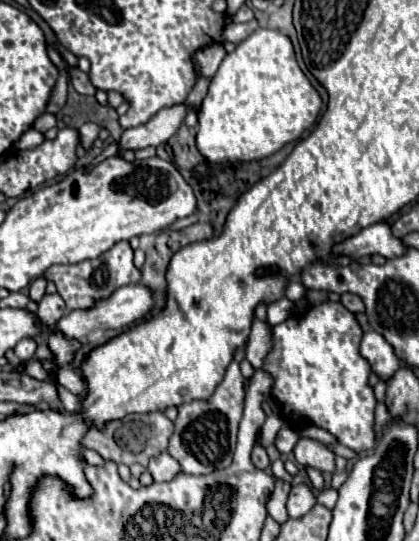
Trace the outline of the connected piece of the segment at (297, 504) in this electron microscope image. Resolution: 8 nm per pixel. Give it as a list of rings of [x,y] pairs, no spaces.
[[[299,484],[293,486],[287,498],[287,514],[289,518],[301,518],[303,514],[307,514],[313,506],[315,506],[315,494],[307,484]]]

